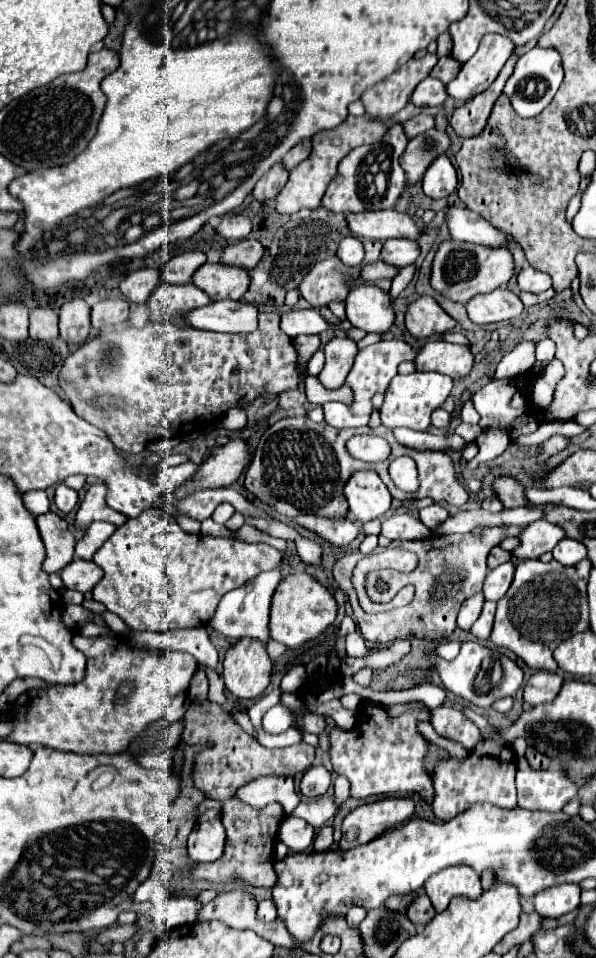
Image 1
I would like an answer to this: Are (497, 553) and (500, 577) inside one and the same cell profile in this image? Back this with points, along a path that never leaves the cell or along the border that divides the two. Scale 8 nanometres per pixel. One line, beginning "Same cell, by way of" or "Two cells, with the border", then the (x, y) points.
Two cells, with the border (488, 569), (495, 569), (497, 566), (500, 566), (505, 562), (513, 561)

